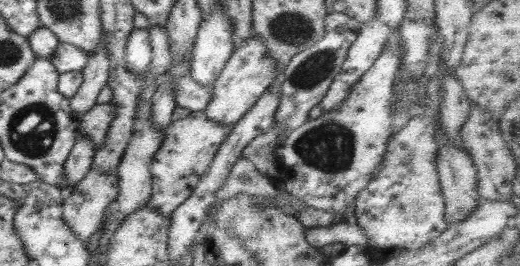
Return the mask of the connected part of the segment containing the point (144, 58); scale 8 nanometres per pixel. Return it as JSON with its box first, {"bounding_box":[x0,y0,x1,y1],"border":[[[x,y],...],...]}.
{"bounding_box":[125,28,152,75],"border":[[[134,28],[127,38],[125,50],[127,68],[136,75],[148,70],[152,59],[150,34],[145,28]]]}

